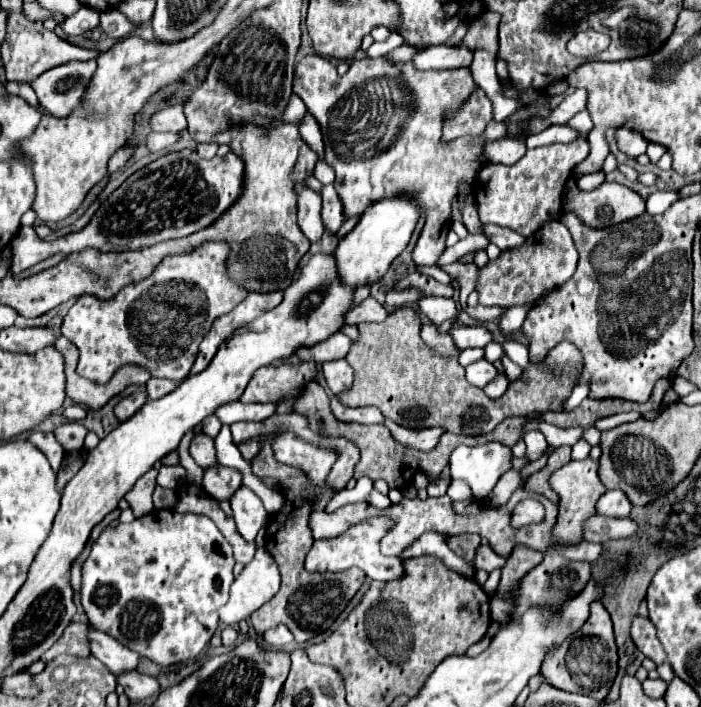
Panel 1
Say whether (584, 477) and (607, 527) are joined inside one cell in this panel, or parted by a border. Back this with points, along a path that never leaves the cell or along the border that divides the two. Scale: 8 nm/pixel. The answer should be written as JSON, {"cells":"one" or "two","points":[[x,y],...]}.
{"cells":"two","points":[[585,539],[583,531],[584,522],[586,522],[586,520],[589,517],[592,517],[593,513],[597,513]]}

